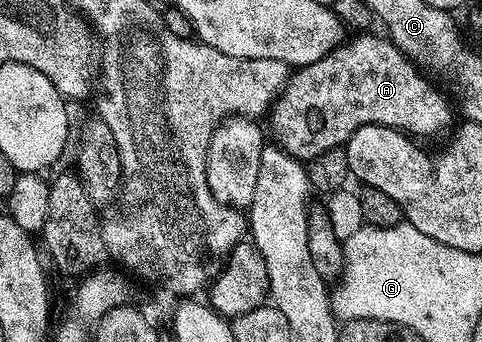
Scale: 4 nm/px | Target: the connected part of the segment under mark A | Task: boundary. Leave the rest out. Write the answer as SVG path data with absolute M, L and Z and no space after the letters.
M368 34L355 35L358 36L355 40L347 39L324 58L301 65L274 102L269 113L270 128L275 136L273 139L295 159L309 162L324 154L324 150L343 147L350 136L365 124L388 126L411 138L438 136L450 127L455 127L454 112L450 109L445 94L438 92L437 86L422 73L425 71L385 35L364 35Z

